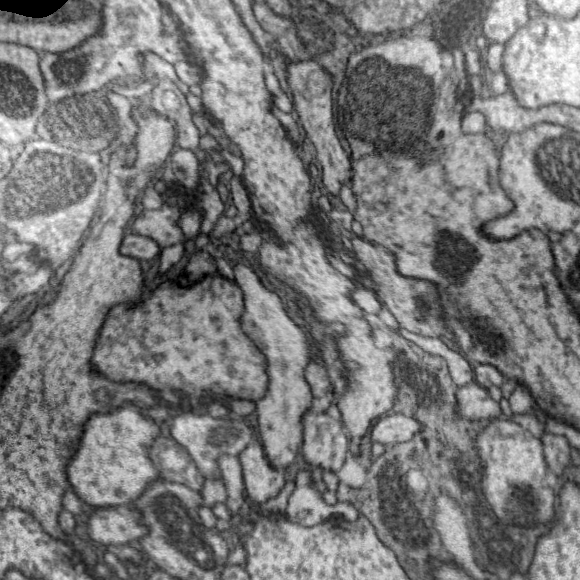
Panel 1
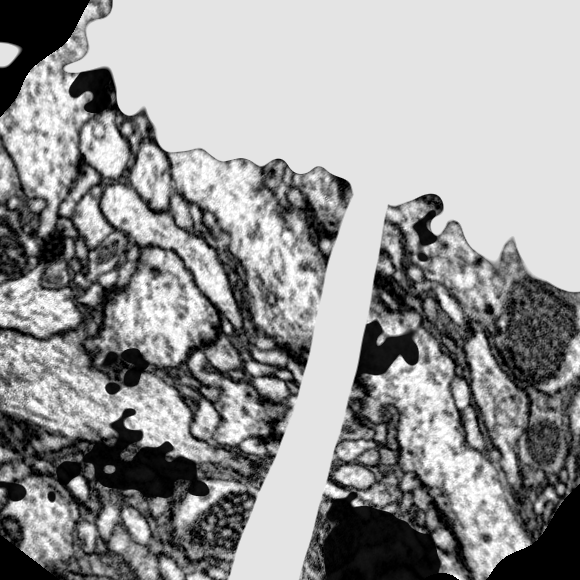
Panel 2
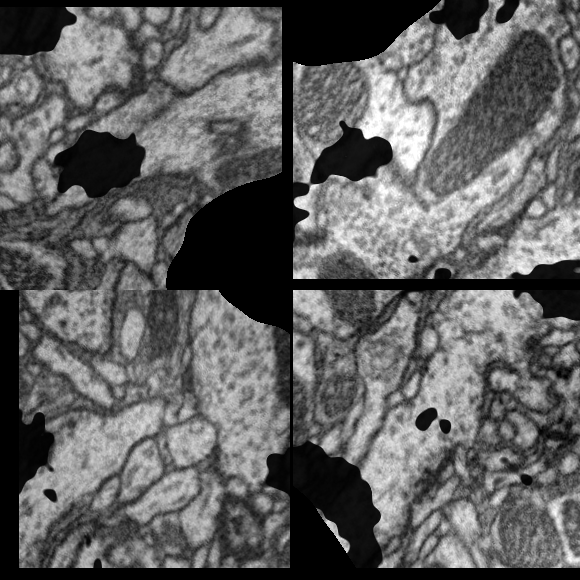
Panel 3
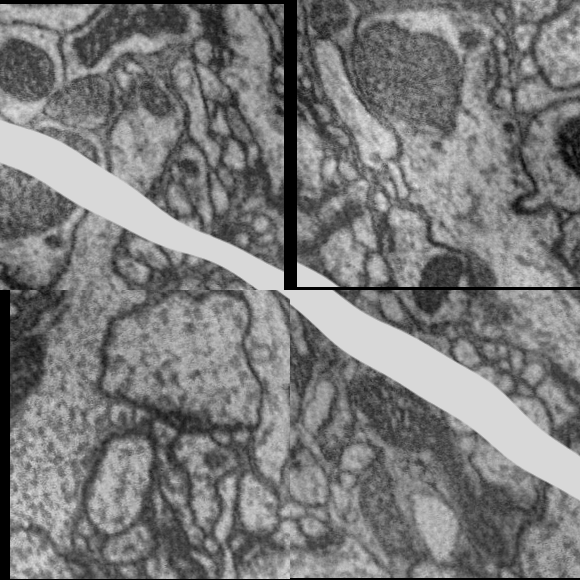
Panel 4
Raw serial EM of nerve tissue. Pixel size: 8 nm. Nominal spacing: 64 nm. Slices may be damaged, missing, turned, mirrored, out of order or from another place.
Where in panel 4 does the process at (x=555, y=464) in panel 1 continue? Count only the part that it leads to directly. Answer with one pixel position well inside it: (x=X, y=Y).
(x=554, y=394)

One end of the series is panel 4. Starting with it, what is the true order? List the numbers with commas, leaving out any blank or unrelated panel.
4, 1, 2, 3

